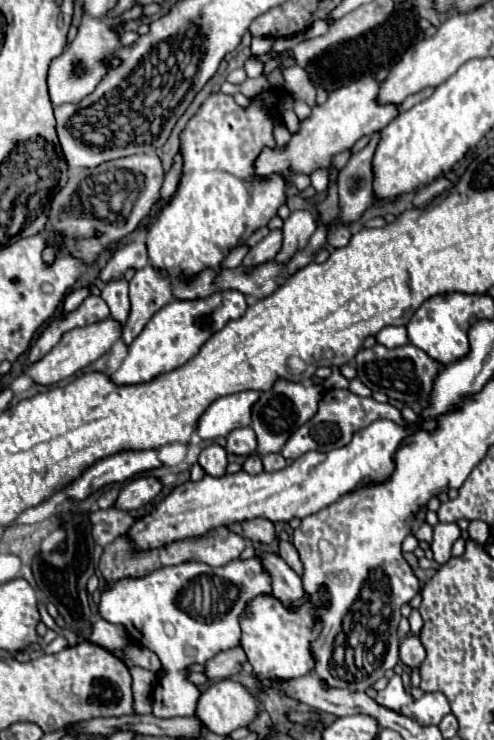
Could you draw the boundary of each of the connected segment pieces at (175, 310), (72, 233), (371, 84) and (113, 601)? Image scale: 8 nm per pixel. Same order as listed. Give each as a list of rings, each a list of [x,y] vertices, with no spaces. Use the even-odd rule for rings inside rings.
[[[222,291],[194,301],[176,301],[176,299],[170,301],[150,317],[144,331],[128,347],[128,357],[122,361],[120,369],[112,375],[114,383],[118,385],[146,383],[166,371],[184,365],[200,351],[200,347],[216,331],[220,331],[228,321],[242,317],[244,311],[246,311],[246,299],[238,291]]]
[[[158,155],[122,157],[70,175],[50,205],[46,231],[54,235],[54,243],[42,251],[44,265],[50,267],[60,251],[80,259],[84,265],[92,265],[110,243],[128,237],[140,219],[148,215],[158,199],[162,181],[164,171]]]
[[[362,75],[360,79],[334,89],[324,105],[312,107],[310,119],[300,123],[300,131],[292,135],[286,149],[264,149],[264,153],[260,153],[256,159],[256,175],[270,177],[270,173],[280,173],[286,179],[286,185],[290,185],[292,171],[310,175],[318,167],[330,167],[330,159],[336,153],[350,149],[360,137],[370,137],[384,129],[398,117],[400,107],[378,101],[380,83],[382,81],[378,81],[374,75]]]
[[[256,557],[240,561],[234,559],[224,567],[210,567],[198,561],[188,561],[184,565],[176,567],[160,567],[144,577],[124,577],[118,581],[112,581],[102,587],[100,595],[100,617],[108,623],[122,625],[128,633],[130,643],[140,643],[154,651],[158,659],[162,661],[162,669],[166,671],[154,689],[154,715],[156,717],[190,717],[196,711],[196,697],[200,697],[200,691],[196,685],[192,685],[186,679],[186,667],[192,663],[204,663],[208,657],[214,657],[220,651],[228,651],[240,643],[240,625],[236,617],[244,609],[244,601],[250,601],[256,597],[256,593],[272,593],[272,581],[268,581],[268,573],[264,573],[260,561]],[[196,581],[202,581],[204,595],[202,595],[202,605],[196,605]]]

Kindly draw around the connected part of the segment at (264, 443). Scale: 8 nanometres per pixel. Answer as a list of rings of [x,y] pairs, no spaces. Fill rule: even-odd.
[[[286,379],[276,381],[272,385],[272,389],[260,393],[258,401],[252,405],[252,423],[250,423],[250,427],[254,429],[254,433],[258,437],[260,453],[280,451],[284,447],[284,443],[288,441],[288,437],[316,415],[318,403],[322,401],[322,397],[324,397],[322,385],[304,387],[302,383],[294,383],[294,381],[286,381]]]

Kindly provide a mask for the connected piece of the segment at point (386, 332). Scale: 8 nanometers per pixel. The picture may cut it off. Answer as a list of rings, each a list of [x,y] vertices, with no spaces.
[[[384,327],[378,335],[376,335],[378,343],[386,345],[386,347],[400,347],[408,343],[408,335],[406,335],[406,327]]]

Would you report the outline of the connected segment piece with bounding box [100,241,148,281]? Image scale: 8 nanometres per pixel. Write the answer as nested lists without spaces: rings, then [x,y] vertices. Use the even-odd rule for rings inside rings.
[[[132,241],[124,247],[120,247],[110,261],[106,263],[106,267],[100,271],[100,279],[102,281],[112,281],[112,279],[120,279],[126,269],[142,269],[148,265],[148,251],[146,251],[146,243],[144,241]]]

